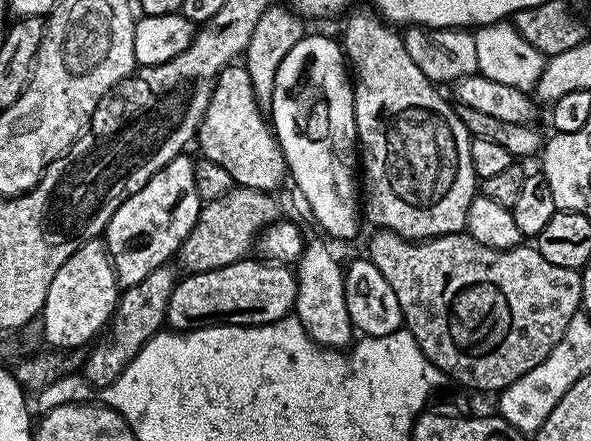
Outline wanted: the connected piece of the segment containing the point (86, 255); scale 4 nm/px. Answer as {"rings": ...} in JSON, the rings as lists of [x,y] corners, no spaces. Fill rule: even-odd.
{"rings":[[[99,238],[86,240],[73,255],[63,261],[61,270],[55,272],[53,282],[45,286],[47,297],[44,295],[41,300],[43,338],[52,349],[79,348],[87,343],[90,345],[115,311],[121,288],[115,285],[115,268],[103,249],[103,242]]]}

